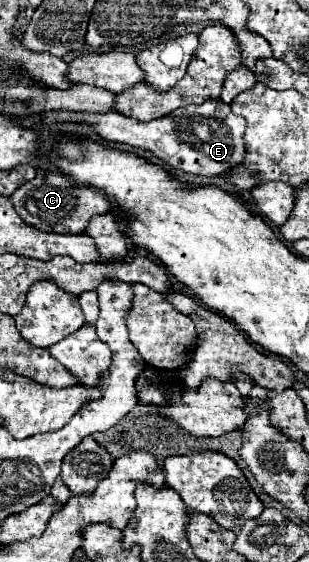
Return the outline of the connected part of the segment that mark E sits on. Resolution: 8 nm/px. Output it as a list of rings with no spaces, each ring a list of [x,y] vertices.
[[[208,99],[200,105],[186,105],[170,115],[154,119],[150,123],[126,117],[122,113],[112,115],[86,115],[86,113],[68,113],[68,111],[52,111],[44,115],[44,127],[52,127],[54,123],[64,121],[84,121],[96,127],[96,133],[106,141],[126,143],[138,149],[152,151],[162,161],[170,163],[176,169],[186,173],[194,173],[200,177],[226,177],[232,169],[244,163],[246,147],[244,147],[244,131],[246,121],[230,111],[226,103],[220,99]]]

